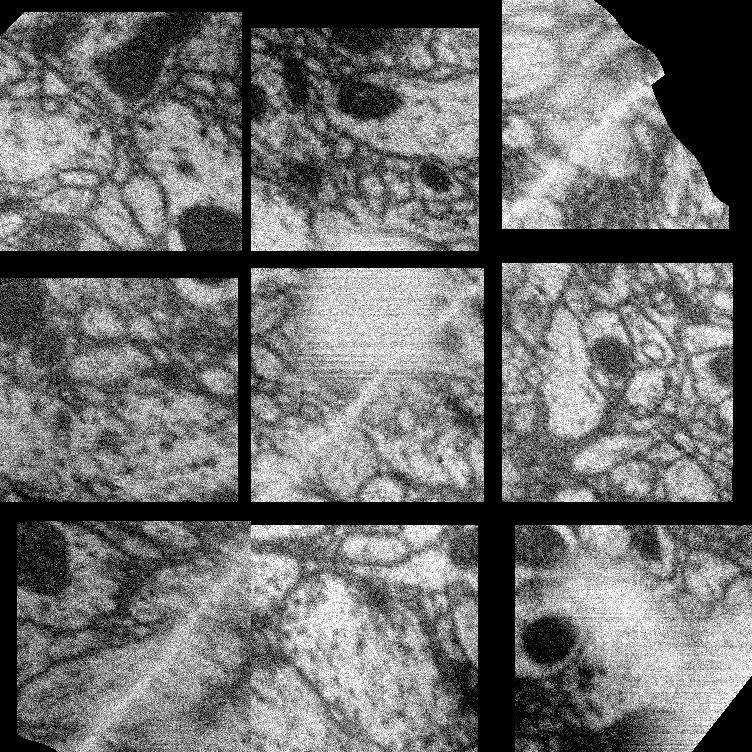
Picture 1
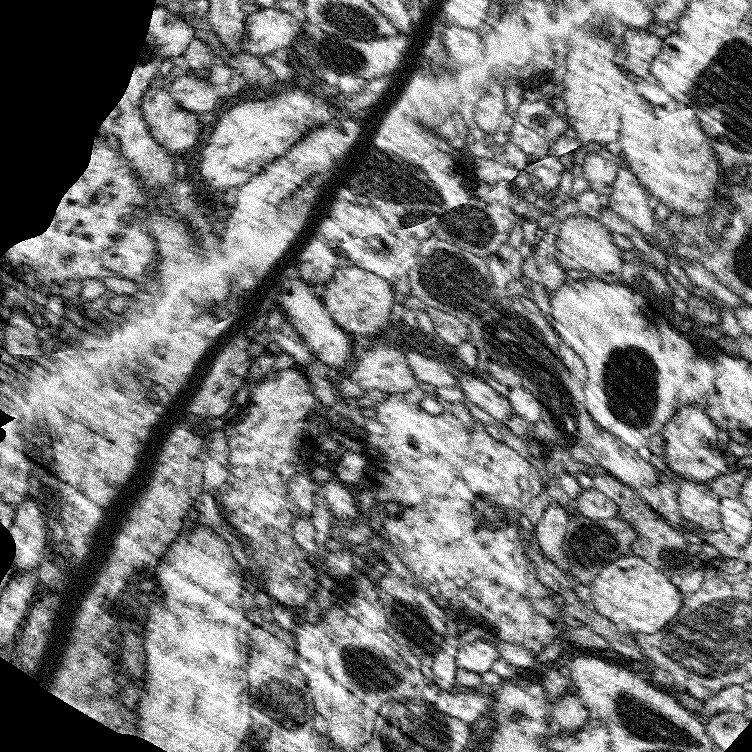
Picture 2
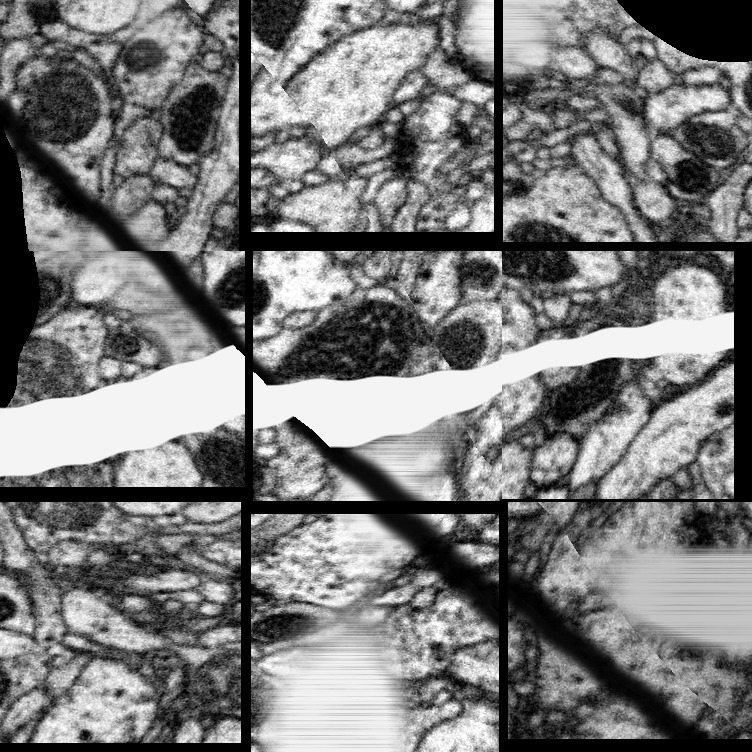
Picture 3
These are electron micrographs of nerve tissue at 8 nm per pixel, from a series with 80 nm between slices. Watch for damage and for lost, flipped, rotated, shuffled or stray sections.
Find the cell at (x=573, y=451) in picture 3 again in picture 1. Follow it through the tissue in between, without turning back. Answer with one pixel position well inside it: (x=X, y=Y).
(x=382, y=493)

